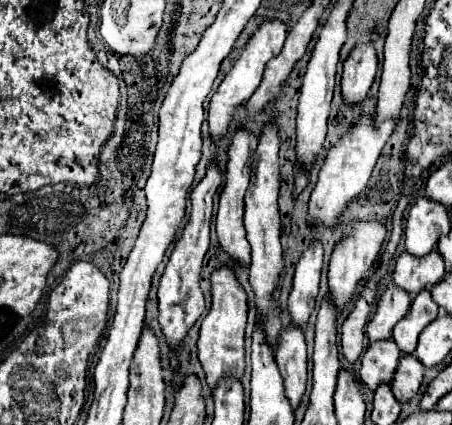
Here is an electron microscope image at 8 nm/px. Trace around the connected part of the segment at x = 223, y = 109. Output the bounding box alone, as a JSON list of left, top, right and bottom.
[208,20,288,138]

